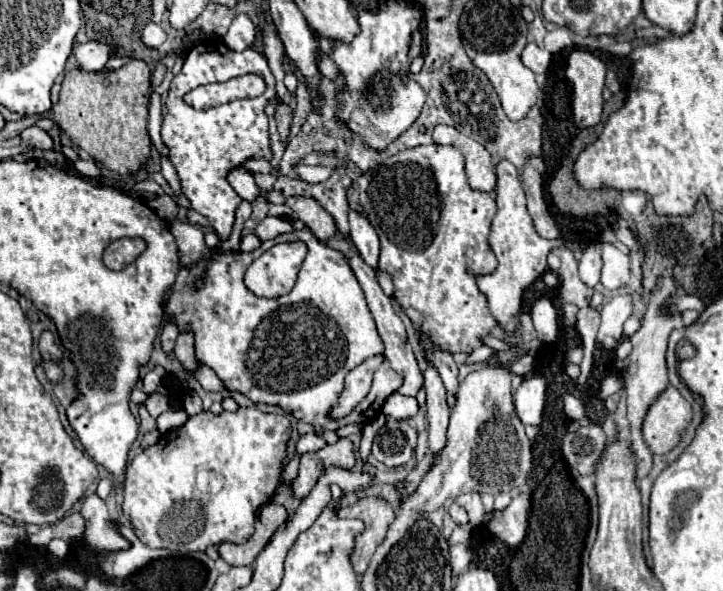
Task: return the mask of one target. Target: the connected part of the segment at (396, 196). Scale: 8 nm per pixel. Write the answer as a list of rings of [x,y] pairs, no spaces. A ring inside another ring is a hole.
[[[418,145],[414,149],[406,149],[406,151],[400,151],[392,157],[388,157],[382,165],[378,165],[376,169],[370,169],[368,173],[362,173],[350,187],[348,191],[348,203],[350,203],[350,209],[362,213],[364,217],[368,217],[368,221],[374,225],[378,237],[380,237],[380,265],[378,269],[380,271],[388,271],[392,275],[392,281],[394,281],[394,299],[398,301],[398,305],[402,307],[402,311],[410,317],[410,321],[414,323],[414,327],[418,329],[418,321],[422,321],[422,329],[426,329],[426,333],[430,333],[430,341],[438,341],[438,345],[442,345],[442,349],[446,349],[448,353],[454,353],[454,351],[464,351],[464,353],[470,353],[472,349],[480,347],[482,341],[480,337],[482,335],[488,335],[488,331],[492,327],[496,327],[496,321],[488,309],[488,301],[486,301],[486,295],[482,291],[478,291],[478,285],[476,285],[476,277],[478,275],[488,275],[488,273],[494,273],[498,261],[494,257],[494,251],[490,249],[490,243],[488,243],[488,233],[490,233],[490,223],[496,215],[496,201],[490,193],[482,193],[482,191],[474,191],[470,189],[468,181],[466,181],[466,173],[464,173],[464,157],[462,153],[452,147],[452,145]]]

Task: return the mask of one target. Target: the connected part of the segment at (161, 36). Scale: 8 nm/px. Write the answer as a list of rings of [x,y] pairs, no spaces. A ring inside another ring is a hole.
[[[148,23],[148,25],[144,27],[144,31],[142,31],[142,43],[144,43],[146,47],[156,49],[158,45],[164,43],[164,39],[166,39],[166,33],[164,33],[164,29],[162,29],[160,25],[156,25],[156,23]]]

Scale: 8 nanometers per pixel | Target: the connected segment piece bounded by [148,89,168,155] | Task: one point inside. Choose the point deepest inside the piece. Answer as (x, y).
(155, 122)

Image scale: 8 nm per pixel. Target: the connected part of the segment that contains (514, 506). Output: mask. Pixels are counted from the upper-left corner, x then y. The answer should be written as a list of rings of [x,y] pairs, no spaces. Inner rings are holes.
[[[524,491],[518,497],[514,497],[512,503],[504,511],[494,511],[486,515],[484,523],[506,545],[516,547],[522,543],[526,535],[528,513],[530,513],[530,491]]]

